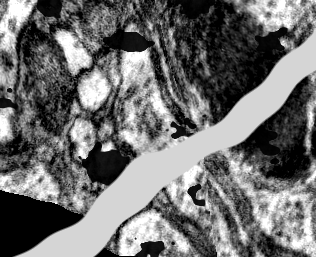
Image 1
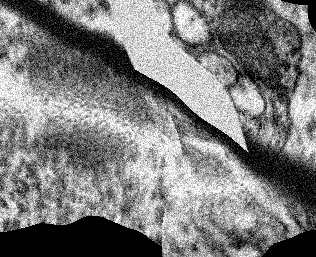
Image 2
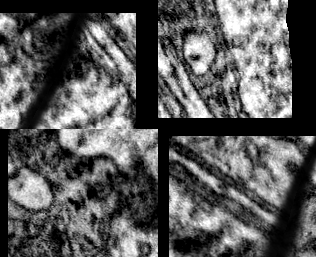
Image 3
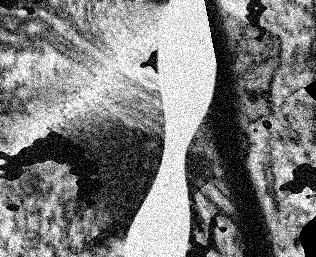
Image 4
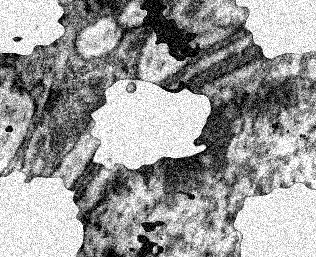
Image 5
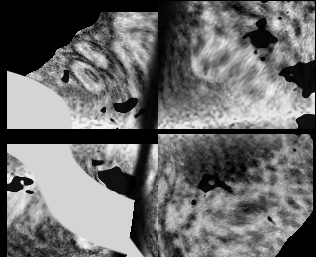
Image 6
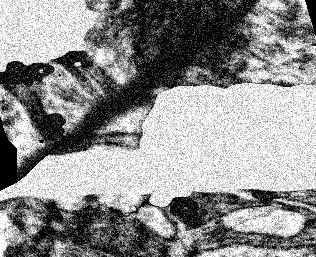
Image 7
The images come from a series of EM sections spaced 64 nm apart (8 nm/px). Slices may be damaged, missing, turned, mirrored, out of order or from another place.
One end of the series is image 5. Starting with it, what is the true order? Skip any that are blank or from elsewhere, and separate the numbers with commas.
5, 3, 6, 4, 2, 7, 1

